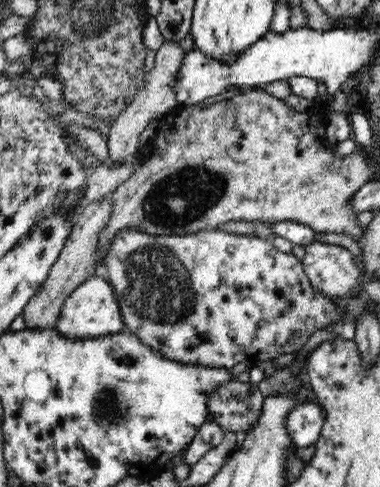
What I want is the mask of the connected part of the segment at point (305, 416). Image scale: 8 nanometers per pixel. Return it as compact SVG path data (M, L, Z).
M308 402L294 408L288 418L288 431L296 448L312 446L318 440L323 427L322 409Z

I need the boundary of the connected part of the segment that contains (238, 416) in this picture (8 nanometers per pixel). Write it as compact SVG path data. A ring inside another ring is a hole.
M250 381L218 383L213 391L207 394L205 420L241 435L256 422L263 396L259 386Z

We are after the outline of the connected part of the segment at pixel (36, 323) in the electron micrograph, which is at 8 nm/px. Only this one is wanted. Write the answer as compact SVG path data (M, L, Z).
M111 195L101 203L86 205L84 210L78 216L75 216L74 226L72 226L72 234L68 238L68 242L64 244L58 256L58 260L54 262L54 266L48 272L48 278L41 284L38 292L32 295L23 312L27 322L26 327L30 328L48 328L55 327L61 308L66 299L90 276L94 276L95 266L95 250L99 232L108 224L110 218Z

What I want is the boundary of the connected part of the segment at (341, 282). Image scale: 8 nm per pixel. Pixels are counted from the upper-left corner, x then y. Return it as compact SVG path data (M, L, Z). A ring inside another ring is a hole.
M312 241L305 246L305 255L301 260L306 276L312 288L333 300L348 300L360 295L361 270L356 266L352 252L340 244Z

